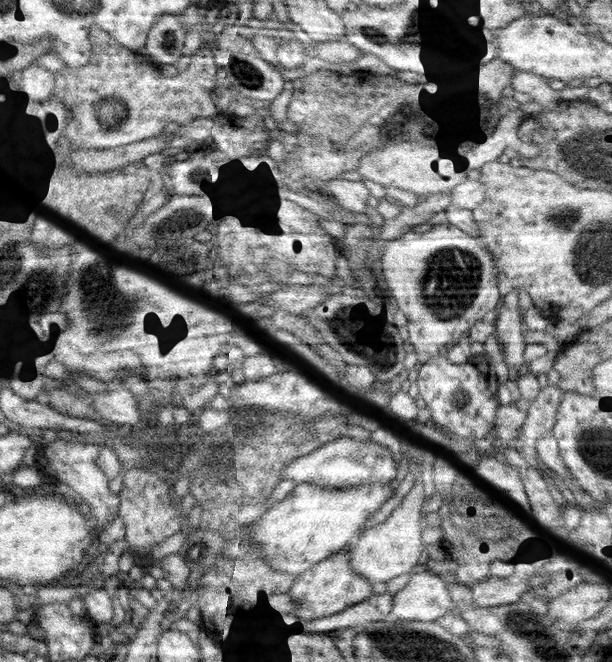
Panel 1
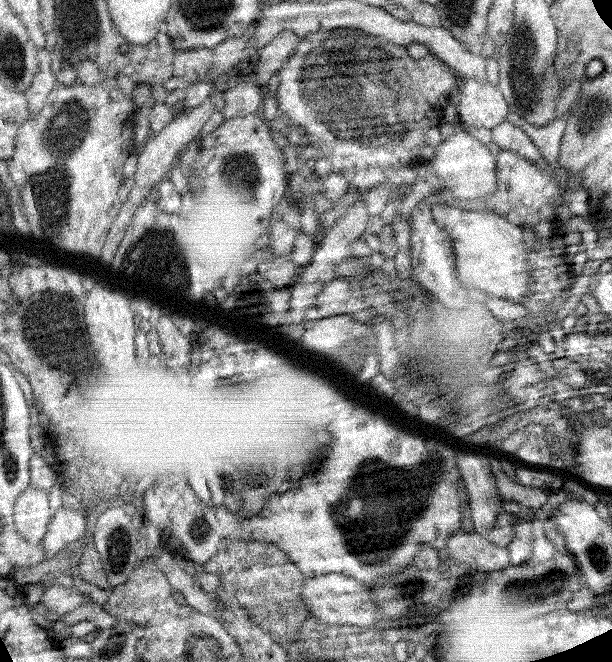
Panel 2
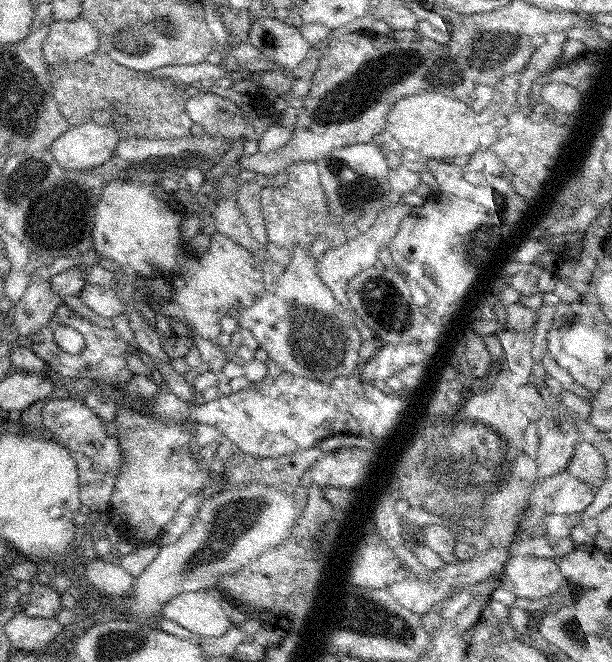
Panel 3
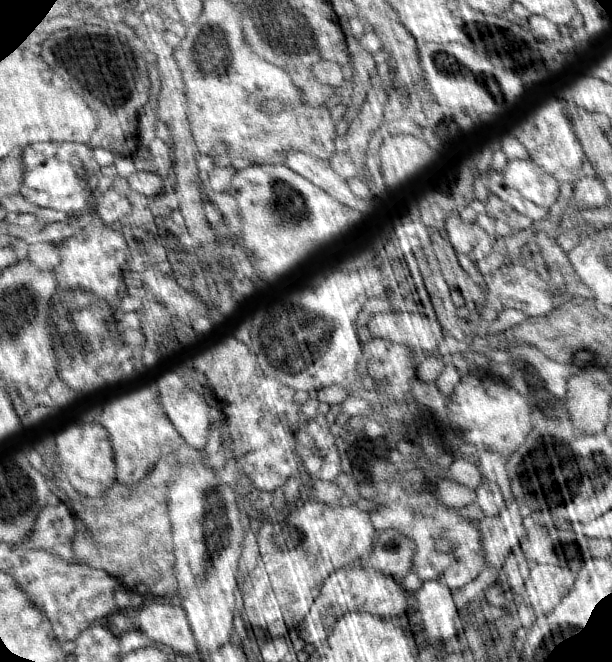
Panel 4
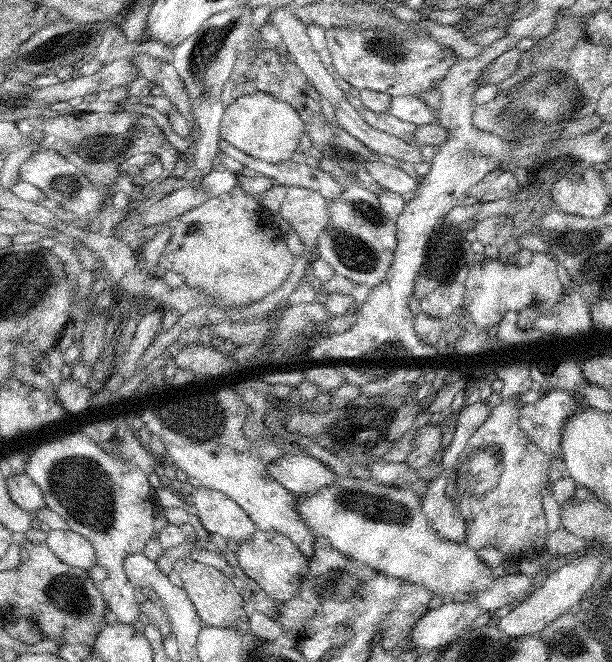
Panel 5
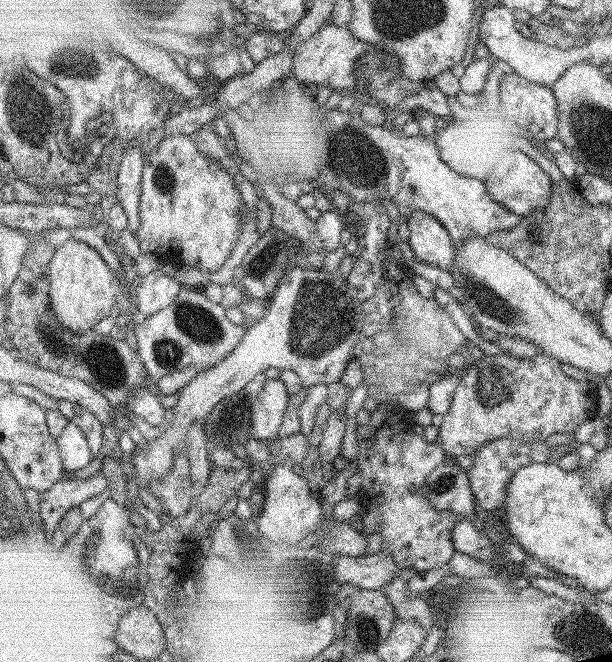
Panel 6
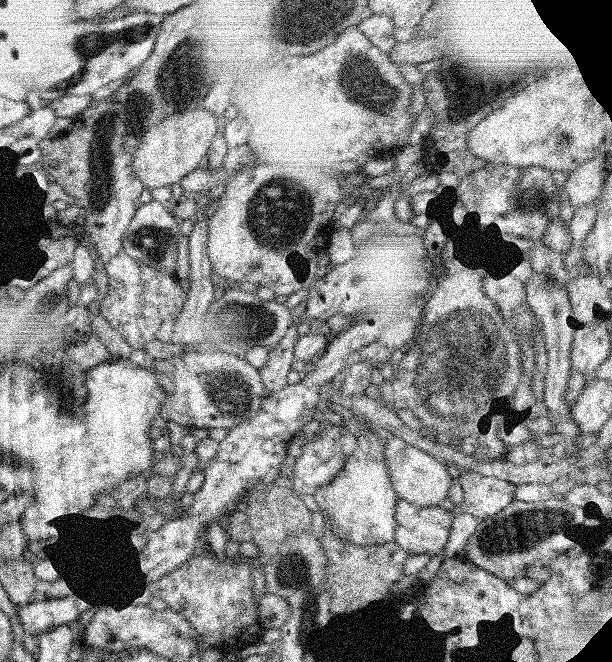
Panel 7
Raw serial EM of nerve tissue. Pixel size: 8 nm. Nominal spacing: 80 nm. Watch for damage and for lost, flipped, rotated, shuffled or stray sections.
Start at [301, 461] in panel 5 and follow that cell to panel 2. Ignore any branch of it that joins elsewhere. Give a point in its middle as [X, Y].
[435, 265]

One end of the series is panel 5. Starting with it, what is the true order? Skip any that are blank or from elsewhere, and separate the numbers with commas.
5, 6, 4, 3, 7, 1, 2

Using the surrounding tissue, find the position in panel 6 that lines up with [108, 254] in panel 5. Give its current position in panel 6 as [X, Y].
[155, 84]

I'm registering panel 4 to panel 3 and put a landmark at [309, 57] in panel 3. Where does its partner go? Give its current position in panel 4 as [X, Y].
[497, 161]

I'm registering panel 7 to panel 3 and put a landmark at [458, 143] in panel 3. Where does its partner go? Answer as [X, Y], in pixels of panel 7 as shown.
[192, 144]

